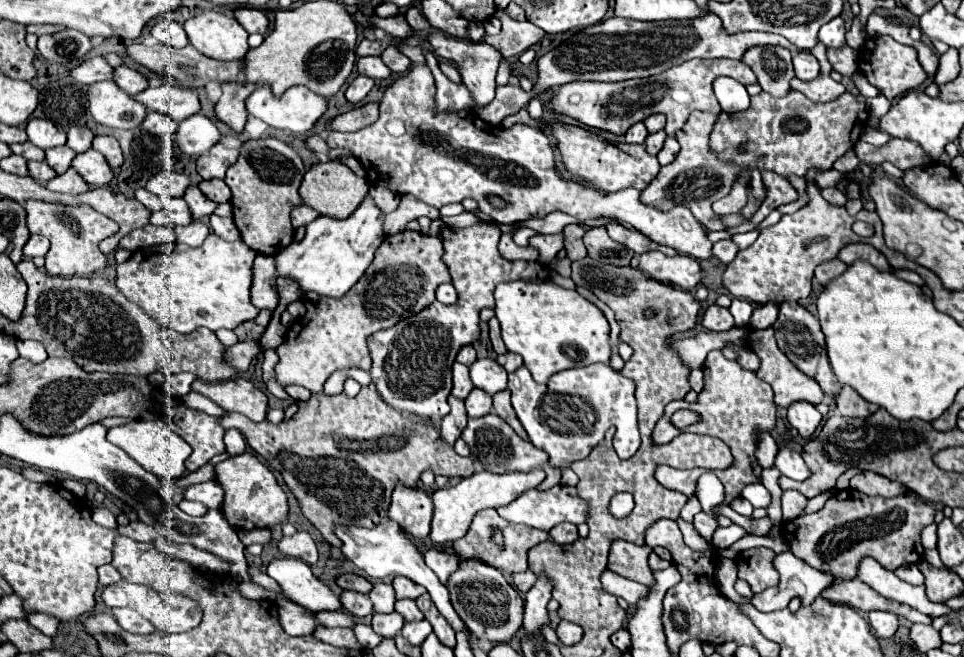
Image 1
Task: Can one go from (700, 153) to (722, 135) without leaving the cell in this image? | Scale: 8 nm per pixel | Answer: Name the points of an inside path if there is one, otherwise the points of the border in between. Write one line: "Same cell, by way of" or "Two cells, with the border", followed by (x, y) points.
Two cells, with the border (717, 115), (717, 120), (709, 135), (710, 150), (721, 161), (737, 166), (739, 174), (738, 177), (735, 177), (727, 196), (714, 202), (712, 207)

